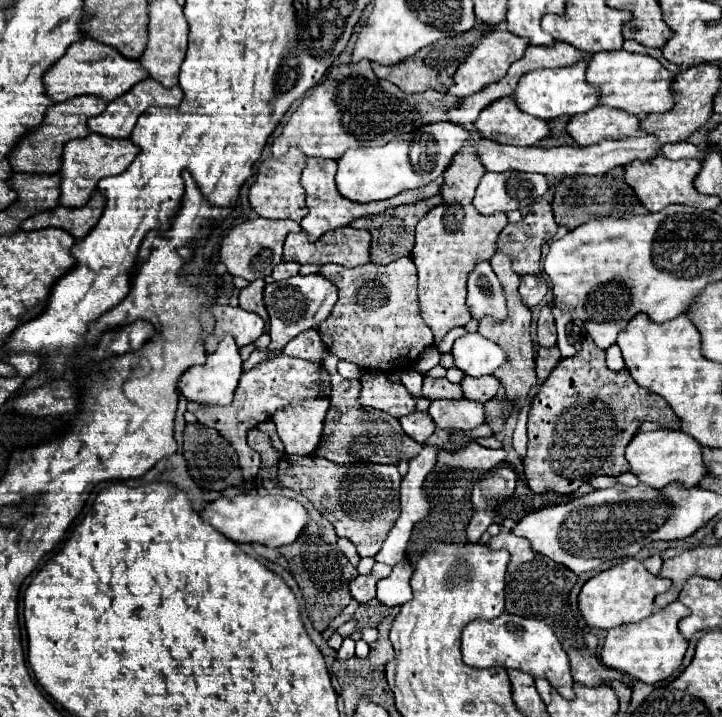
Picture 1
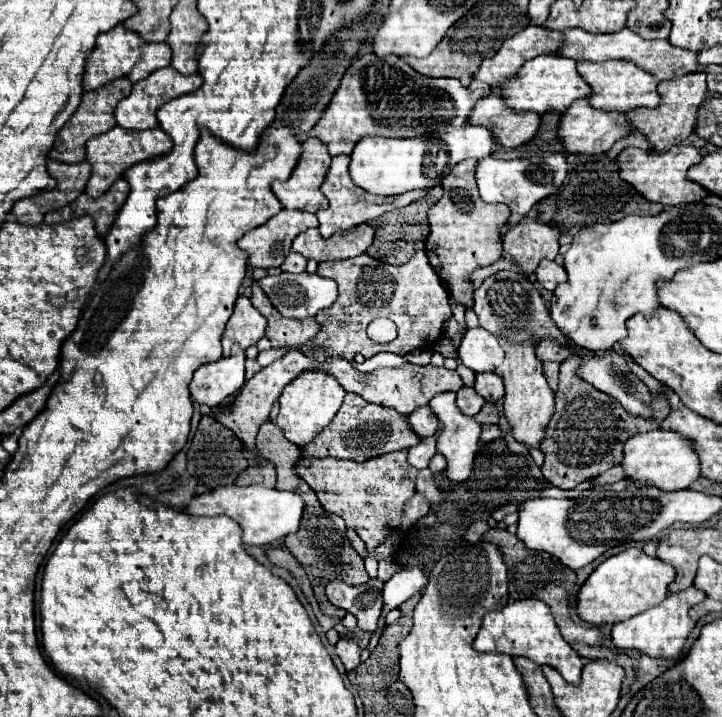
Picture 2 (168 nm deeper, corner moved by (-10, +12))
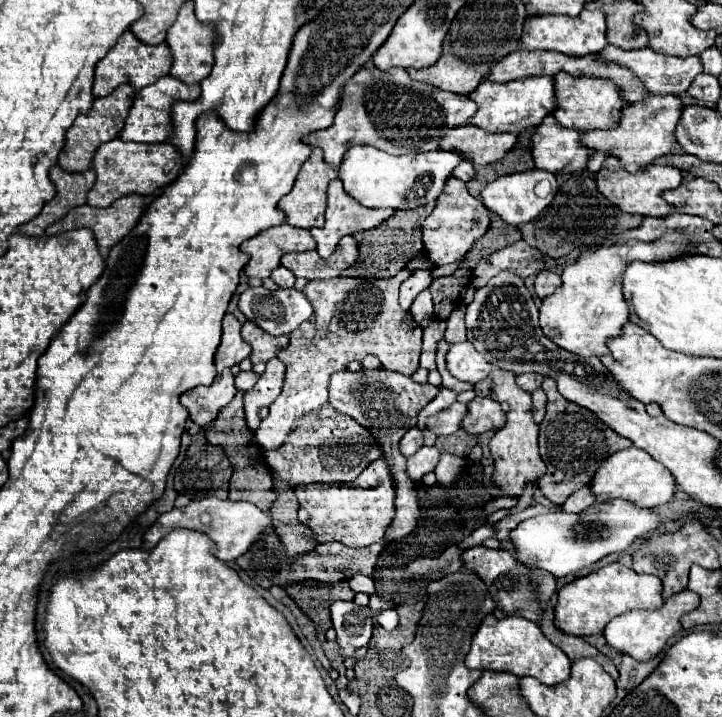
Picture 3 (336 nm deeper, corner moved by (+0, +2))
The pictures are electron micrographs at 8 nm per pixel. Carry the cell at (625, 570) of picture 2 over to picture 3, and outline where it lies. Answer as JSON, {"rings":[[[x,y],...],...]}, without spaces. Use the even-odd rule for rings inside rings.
{"rings":[[[620,562],[608,564],[588,576],[576,578],[574,582],[566,584],[558,592],[558,602],[554,608],[554,624],[558,630],[570,636],[592,636],[600,634],[606,624],[628,612],[628,610],[656,610],[662,606],[662,586],[660,578],[648,574],[636,574],[632,568],[622,566]]]}

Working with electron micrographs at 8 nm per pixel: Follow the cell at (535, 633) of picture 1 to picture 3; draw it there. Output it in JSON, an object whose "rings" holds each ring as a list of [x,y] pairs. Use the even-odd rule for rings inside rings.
{"rings":[[[486,616],[472,638],[472,648],[466,656],[468,668],[492,670],[492,672],[510,672],[518,678],[534,676],[542,684],[554,686],[564,682],[570,676],[570,660],[568,656],[554,646],[538,628],[536,622],[526,620],[524,616],[506,616],[498,620],[496,616]]]}

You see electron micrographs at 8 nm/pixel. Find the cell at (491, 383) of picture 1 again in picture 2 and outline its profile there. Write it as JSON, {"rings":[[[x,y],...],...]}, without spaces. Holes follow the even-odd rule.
{"rings":[[[482,372],[482,374],[476,374],[476,384],[474,384],[474,390],[486,398],[486,402],[496,402],[504,396],[504,384],[502,384],[502,378],[494,372]]]}

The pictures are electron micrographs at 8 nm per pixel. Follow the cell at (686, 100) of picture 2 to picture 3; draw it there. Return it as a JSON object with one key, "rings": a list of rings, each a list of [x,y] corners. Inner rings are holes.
{"rings":[[[650,96],[636,106],[624,106],[620,124],[616,128],[584,132],[580,144],[590,150],[600,150],[610,156],[616,156],[626,172],[638,172],[640,168],[652,164],[674,148],[674,128],[678,124],[680,114],[682,102],[676,96]]]}

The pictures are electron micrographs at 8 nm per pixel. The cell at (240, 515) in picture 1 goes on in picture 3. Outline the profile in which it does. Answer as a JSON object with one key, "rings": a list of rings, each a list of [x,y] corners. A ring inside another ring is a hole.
{"rings":[[[204,498],[204,500],[194,500],[184,508],[174,508],[166,514],[162,514],[146,532],[144,536],[144,550],[154,548],[162,536],[166,536],[170,530],[174,528],[188,528],[188,530],[198,530],[210,536],[210,540],[214,542],[212,554],[216,558],[220,558],[222,562],[230,562],[236,560],[240,554],[244,554],[248,550],[248,546],[252,546],[256,542],[256,536],[262,534],[268,526],[272,526],[272,518],[270,512],[260,512],[256,506],[252,506],[250,502],[232,502],[232,500],[220,500],[220,498]],[[208,516],[210,522],[206,526],[206,522],[202,522],[202,518]]]}

